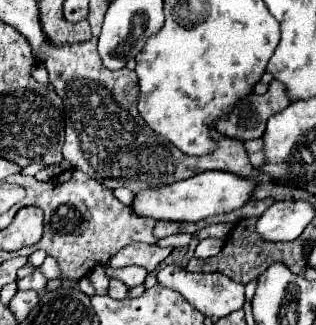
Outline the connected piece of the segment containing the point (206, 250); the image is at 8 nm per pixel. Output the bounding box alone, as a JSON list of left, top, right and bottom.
[194,239,224,257]

